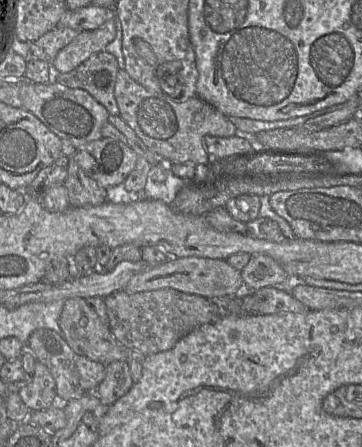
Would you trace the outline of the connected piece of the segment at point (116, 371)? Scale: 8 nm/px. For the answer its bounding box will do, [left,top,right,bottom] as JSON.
[95,361,133,408]

